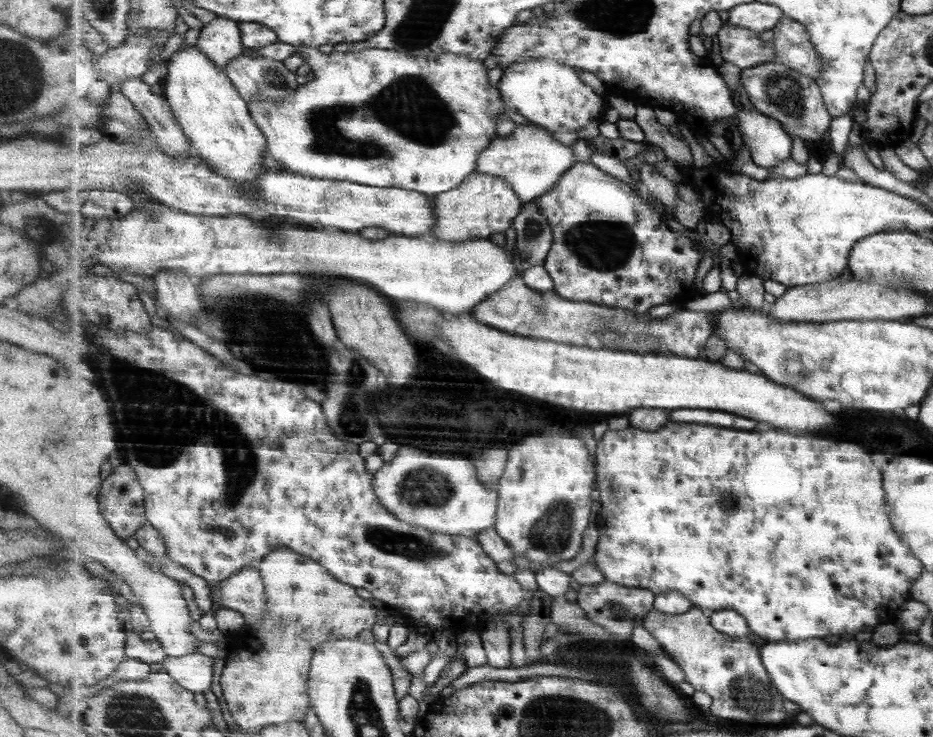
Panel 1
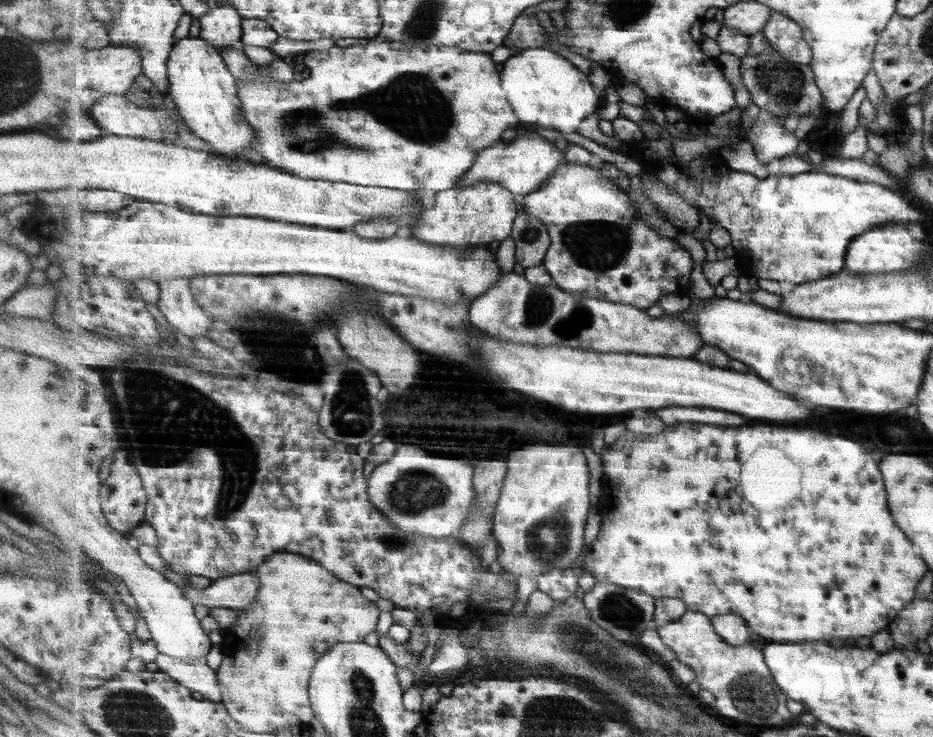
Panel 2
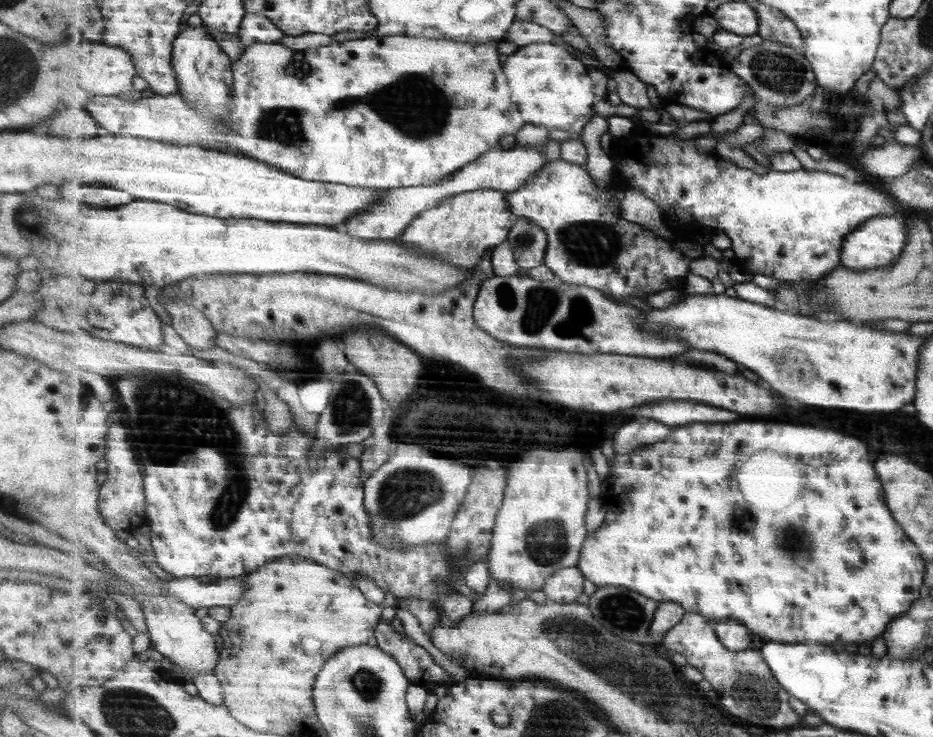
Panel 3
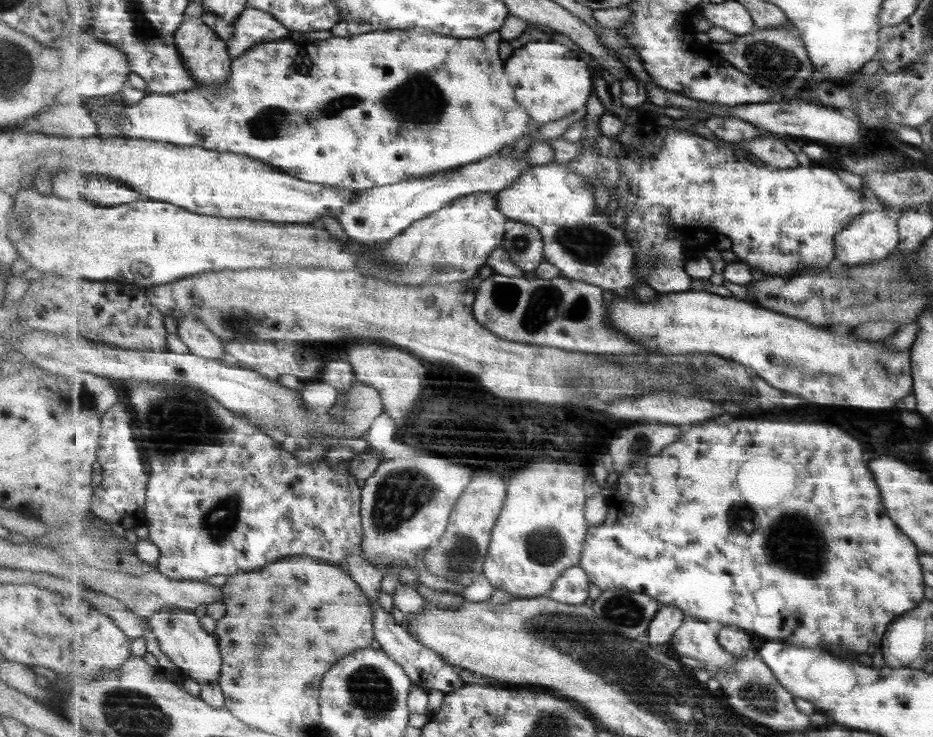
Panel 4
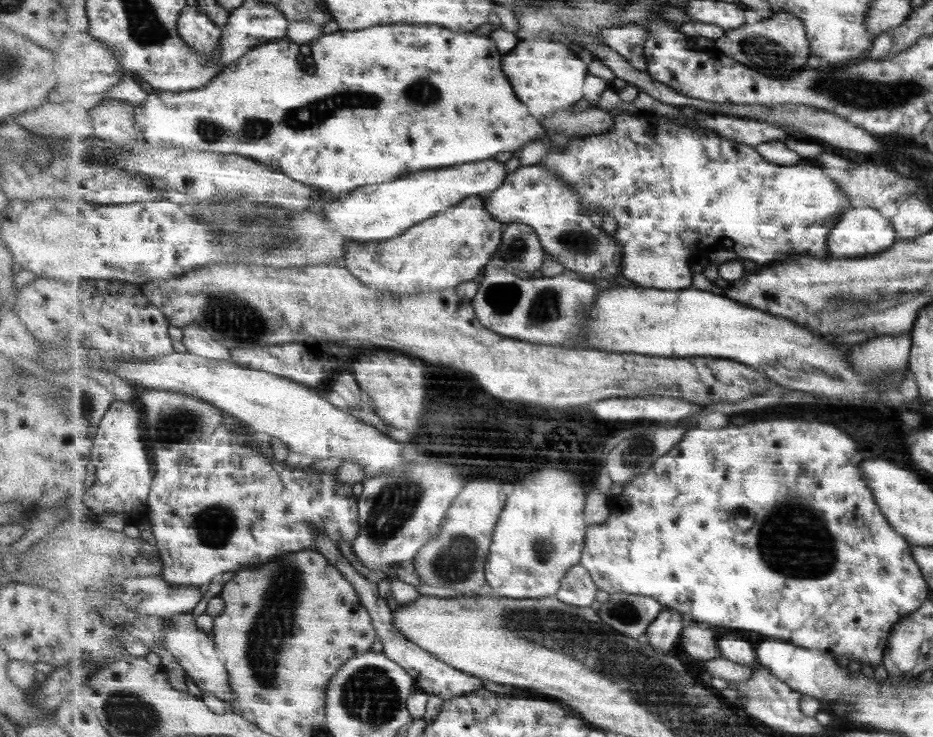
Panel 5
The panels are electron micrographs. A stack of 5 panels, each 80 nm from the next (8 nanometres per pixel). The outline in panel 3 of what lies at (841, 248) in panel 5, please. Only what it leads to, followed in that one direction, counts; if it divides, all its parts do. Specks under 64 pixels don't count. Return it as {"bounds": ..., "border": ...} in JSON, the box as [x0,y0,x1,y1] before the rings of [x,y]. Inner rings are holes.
{"bounds":[842,215,906,271],"border":[[[905,215],[874,216],[850,232],[842,244],[842,266],[851,271],[869,271],[889,267],[903,252],[906,242]]]}

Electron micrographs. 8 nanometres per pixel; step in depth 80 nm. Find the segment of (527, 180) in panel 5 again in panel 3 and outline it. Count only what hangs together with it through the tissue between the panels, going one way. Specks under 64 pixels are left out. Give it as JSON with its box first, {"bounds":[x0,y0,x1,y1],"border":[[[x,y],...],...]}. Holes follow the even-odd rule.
{"bounds":[506,158,691,300],"border":[[[561,158],[551,161],[525,186],[507,193],[506,199],[515,219],[527,218],[545,230],[548,236],[545,265],[555,271],[562,282],[596,288],[619,300],[630,300],[633,296],[645,300],[649,293],[679,286],[690,274],[691,259],[675,248],[671,241],[655,235],[641,224],[620,218],[621,202],[615,201],[607,190],[604,193],[599,190],[583,165]]]}

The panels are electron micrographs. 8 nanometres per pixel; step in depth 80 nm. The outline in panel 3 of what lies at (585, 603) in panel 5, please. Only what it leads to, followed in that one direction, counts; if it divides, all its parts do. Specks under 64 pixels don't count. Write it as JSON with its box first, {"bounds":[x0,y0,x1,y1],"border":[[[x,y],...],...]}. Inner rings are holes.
{"bounds":[544,566,586,604],"border":[[[578,566],[559,569],[552,578],[547,580],[544,591],[547,593],[549,601],[574,604],[585,592],[586,579]]]}

